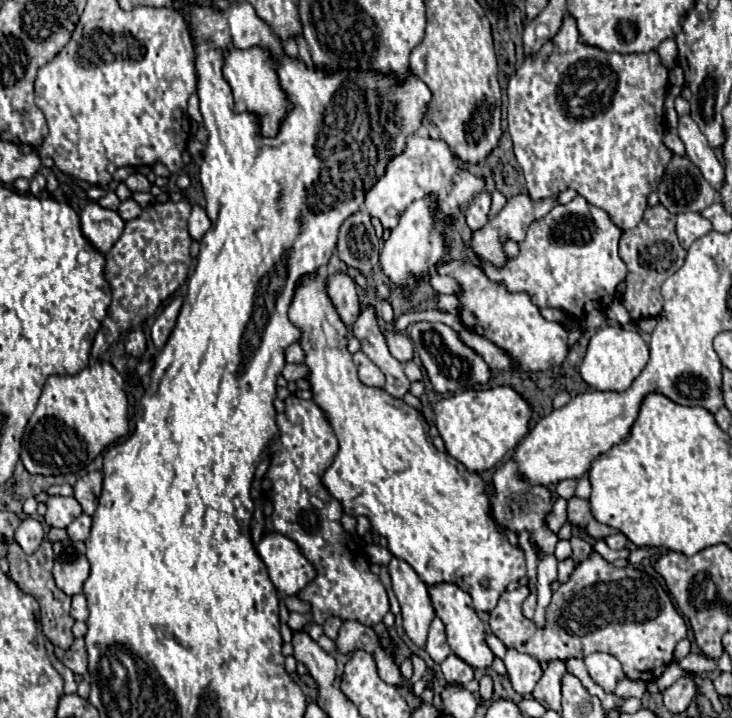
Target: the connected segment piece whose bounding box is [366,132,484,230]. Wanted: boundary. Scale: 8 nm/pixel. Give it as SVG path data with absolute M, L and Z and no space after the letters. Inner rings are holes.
M416 132L408 136L408 144L404 152L388 162L384 176L380 176L380 180L368 190L366 210L370 212L370 216L378 218L386 230L390 230L398 224L398 216L406 210L406 206L412 200L424 198L428 194L436 194L438 196L436 218L444 222L444 218L452 218L460 210L464 210L472 202L474 194L482 192L482 188L484 188L484 180L470 174L468 170L462 170L454 154L450 152L448 144Z

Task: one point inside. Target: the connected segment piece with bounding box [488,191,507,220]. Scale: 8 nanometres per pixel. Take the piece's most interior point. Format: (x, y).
(499, 200)

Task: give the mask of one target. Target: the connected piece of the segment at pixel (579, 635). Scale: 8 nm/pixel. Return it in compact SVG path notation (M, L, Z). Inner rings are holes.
M592 552L588 560L578 564L572 578L554 592L554 600L546 608L546 628L544 630L538 630L528 618L524 618L522 602L526 600L526 596L528 596L526 586L520 586L512 592L506 590L498 600L498 606L490 612L490 628L504 642L506 648L526 652L542 662L566 660L566 658L586 658L588 654L594 654L594 652L610 652L612 656L620 660L624 674L628 678L654 682L662 676L666 666L672 662L674 646L682 638L686 638L686 622L676 612L668 592L662 588L662 584L656 578L652 582L652 578L646 572L636 570L632 566L614 568L598 552Z

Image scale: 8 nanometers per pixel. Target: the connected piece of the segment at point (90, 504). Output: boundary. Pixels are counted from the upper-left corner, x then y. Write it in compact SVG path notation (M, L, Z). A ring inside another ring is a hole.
M90 472L82 476L76 486L74 486L74 498L80 502L84 514L94 514L96 502L102 492L102 474L100 472Z

